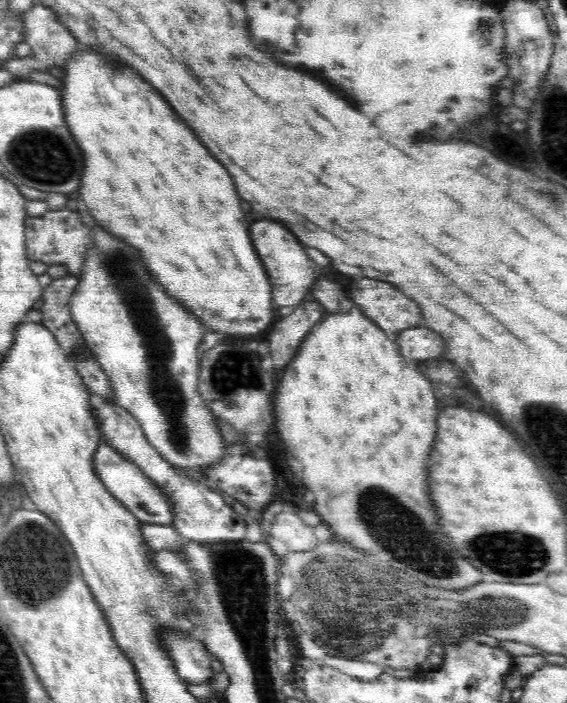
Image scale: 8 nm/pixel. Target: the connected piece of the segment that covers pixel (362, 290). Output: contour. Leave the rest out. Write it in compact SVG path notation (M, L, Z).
M360 278L350 286L350 298L384 332L400 332L422 324L420 306L392 284L384 284L374 278Z

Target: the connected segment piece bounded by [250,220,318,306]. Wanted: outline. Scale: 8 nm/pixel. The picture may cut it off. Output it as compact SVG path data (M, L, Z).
M260 220L260 222L252 224L250 236L252 236L254 248L256 248L258 256L262 256L262 262L270 276L270 282L274 288L274 292L272 292L274 304L278 304L278 306L300 304L296 300L302 300L310 292L312 284L318 278L318 272L312 266L312 260L306 256L304 246L296 240L296 236L292 232L288 232L282 224L272 222L272 220Z

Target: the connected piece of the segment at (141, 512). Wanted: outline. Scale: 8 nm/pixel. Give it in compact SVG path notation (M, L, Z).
M100 443L94 459L94 471L98 479L106 485L110 494L118 499L128 511L132 512L136 518L148 524L171 524L174 520L170 497L162 491L162 487L154 485L144 471L130 459L119 454L112 446L106 443Z

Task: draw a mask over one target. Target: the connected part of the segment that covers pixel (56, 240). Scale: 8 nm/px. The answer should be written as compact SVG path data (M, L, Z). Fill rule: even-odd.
M84 207L77 211L62 208L48 210L42 216L28 216L24 222L26 259L28 262L40 260L40 262L49 265L63 265L68 270L68 274L80 279L82 266L86 260L86 252L94 242L92 239L94 224L97 224L95 218Z

